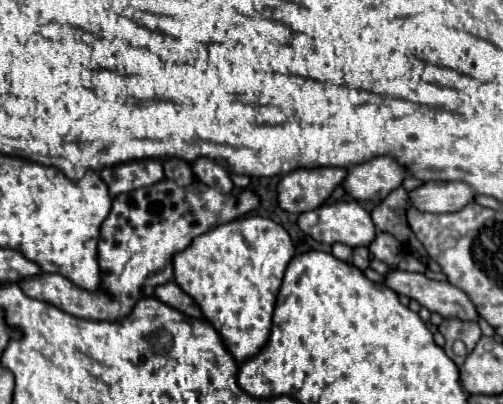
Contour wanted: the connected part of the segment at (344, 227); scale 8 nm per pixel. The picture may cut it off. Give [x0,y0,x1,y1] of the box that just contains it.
[302,202,378,248]

